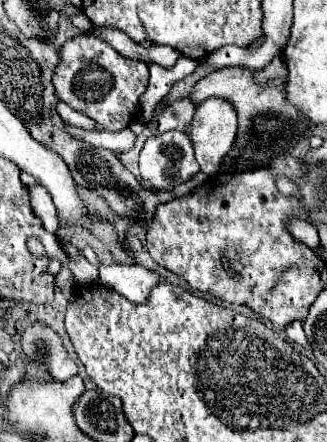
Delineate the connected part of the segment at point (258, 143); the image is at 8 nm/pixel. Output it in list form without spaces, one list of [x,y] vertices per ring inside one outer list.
[[[233,66],[233,68],[215,70],[215,72],[207,74],[203,80],[199,80],[195,84],[195,90],[191,92],[191,98],[193,98],[195,104],[199,104],[199,102],[203,102],[211,96],[231,100],[235,110],[237,110],[237,116],[239,116],[239,130],[237,130],[235,146],[241,146],[247,152],[247,156],[241,158],[241,160],[247,160],[247,162],[261,166],[261,168],[271,168],[273,158],[289,154],[291,148],[309,130],[307,116],[301,116],[299,110],[287,100],[285,86],[287,86],[287,82],[283,78],[275,78],[269,84],[261,86],[255,80],[253,70]]]

